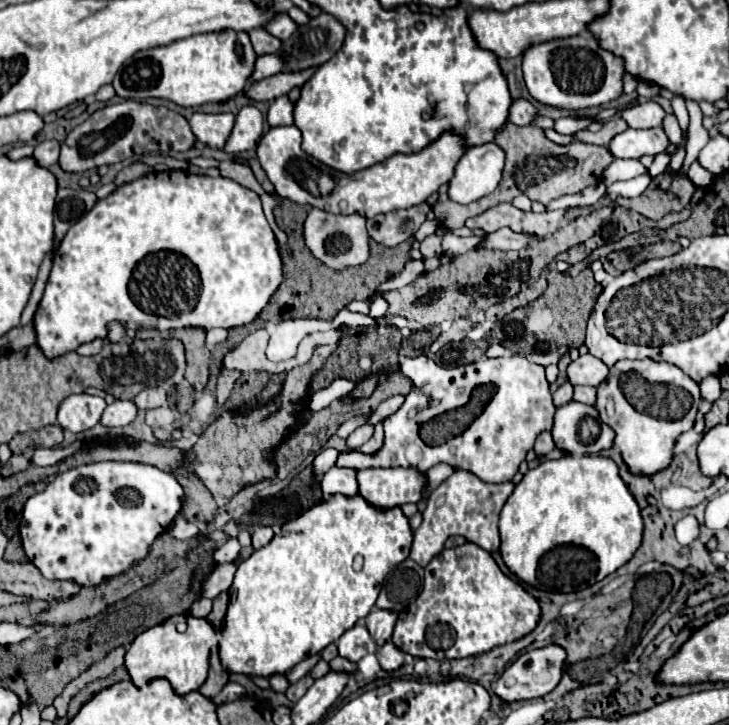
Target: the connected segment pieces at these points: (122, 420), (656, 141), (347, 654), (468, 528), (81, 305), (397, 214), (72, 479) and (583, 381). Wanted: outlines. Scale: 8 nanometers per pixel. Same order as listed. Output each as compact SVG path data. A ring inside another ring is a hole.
M117 399L111 403L101 417L101 425L105 427L125 427L137 417L137 407L129 399Z
M655 127L655 129L627 129L623 133L619 133L609 149L613 157L623 157L623 159L641 159L643 155L659 155L663 153L667 147L671 145L669 137L665 135L663 127Z
M353 625L351 629L347 629L339 637L337 647L339 647L339 655L349 661L359 661L365 655L375 653L375 649L377 649L373 637L367 633L367 627L363 627L363 625Z
M455 471L449 479L445 479L435 491L431 491L427 499L427 507L423 511L423 521L419 529L413 531L413 545L409 557L419 563L427 565L435 555L441 553L445 541L451 535L463 535L467 541L477 543L485 551L497 551L499 549L499 531L497 531L497 519L499 511L509 499L513 491L513 483L485 483L479 477L475 477L469 471Z
M165 171L165 173L147 173L131 183L125 183L117 187L109 197L99 199L97 205L81 219L77 221L63 241L57 247L53 267L45 285L43 299L39 301L39 307L33 315L33 327L35 327L35 337L37 337L37 347L43 351L47 359L61 357L65 353L75 351L79 345L89 343L93 339L103 339L107 335L107 323L111 321L121 321L125 323L127 329L179 329L179 327L201 327L201 329L213 329L213 327L241 327L249 325L261 309L269 303L271 295L277 291L277 287L283 281L283 261L279 255L279 245L275 241L275 235L265 219L261 199L255 191L239 185L233 179L227 177L207 177L207 175L193 175L189 171ZM213 223L219 223L219 229L213 229Z
M423 203L405 211L391 211L391 213L367 219L369 237L385 247L397 247L399 243L411 239L417 233L429 209L431 207Z
M101 461L79 465L59 473L41 493L29 497L21 519L21 541L29 561L47 579L69 579L77 585L99 585L121 573L149 555L151 543L169 531L173 519L185 503L183 487L175 475L143 463Z
M581 355L577 361L573 361L567 369L567 377L571 385L591 385L597 387L599 383L603 383L609 375L609 367L599 361L593 355Z

